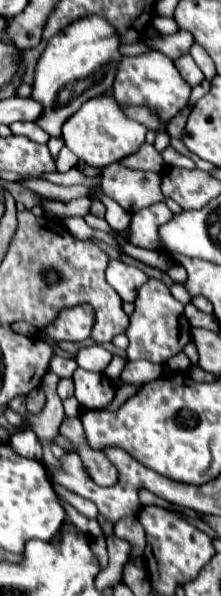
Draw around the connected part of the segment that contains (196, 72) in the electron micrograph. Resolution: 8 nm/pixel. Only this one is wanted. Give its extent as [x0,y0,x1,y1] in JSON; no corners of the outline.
[173,53,205,87]

